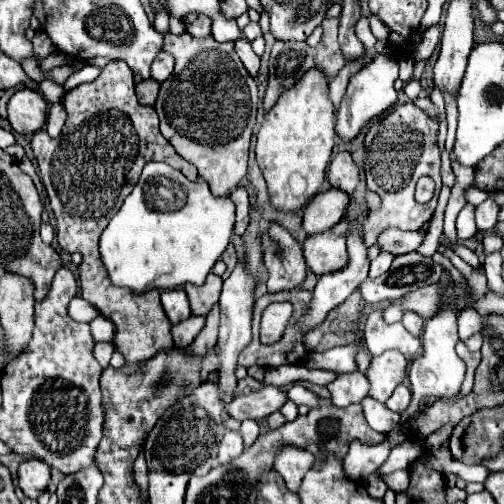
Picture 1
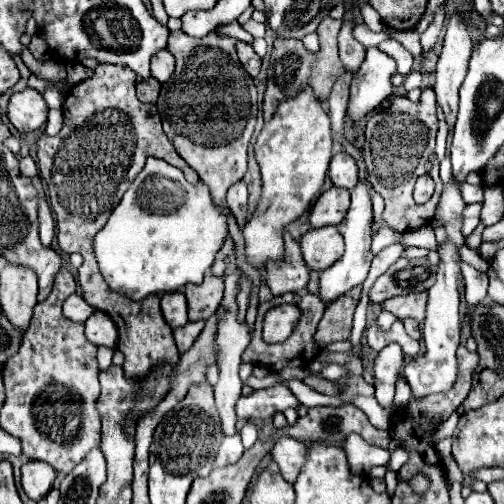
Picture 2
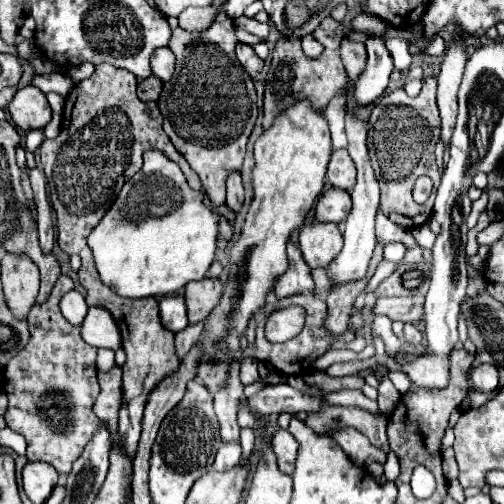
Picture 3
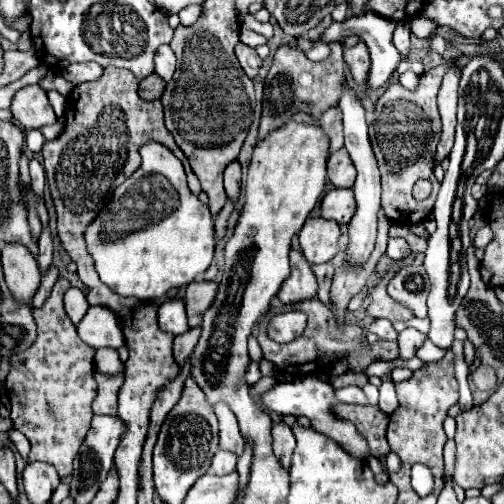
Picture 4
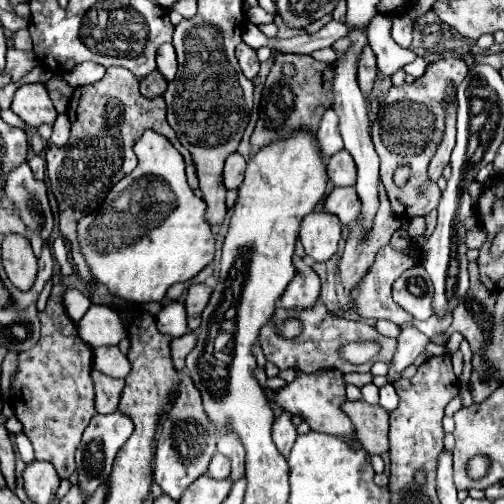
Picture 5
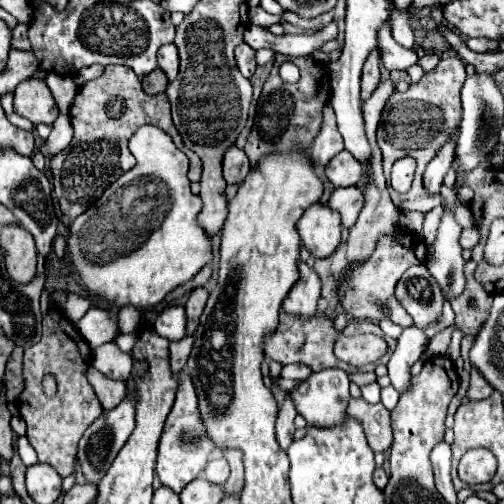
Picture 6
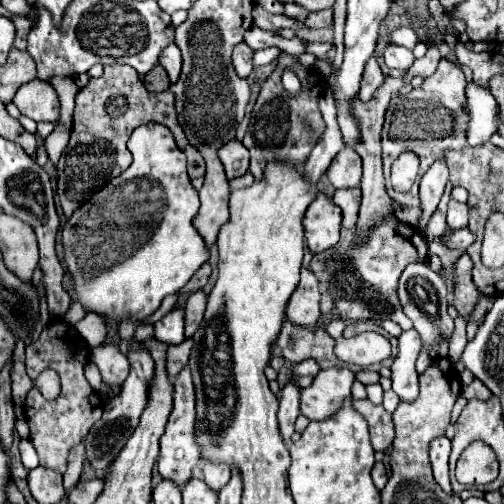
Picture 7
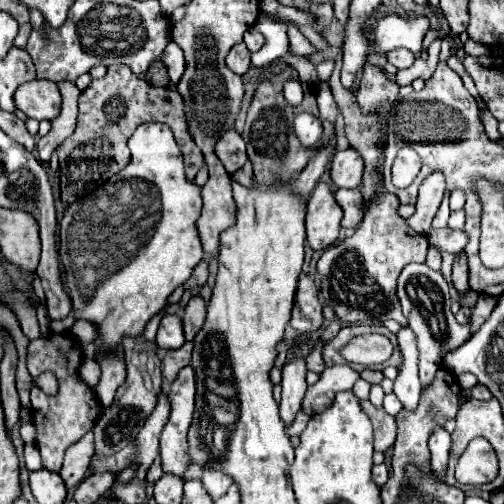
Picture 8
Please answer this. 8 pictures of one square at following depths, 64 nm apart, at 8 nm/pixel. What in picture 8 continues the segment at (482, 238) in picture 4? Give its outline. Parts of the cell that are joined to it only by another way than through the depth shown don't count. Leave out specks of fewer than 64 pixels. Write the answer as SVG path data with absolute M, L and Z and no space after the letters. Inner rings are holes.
M442 228L442 230L430 230L426 234L428 242L446 250L446 252L462 252L464 246L468 244L468 234L464 230L452 230L452 228Z

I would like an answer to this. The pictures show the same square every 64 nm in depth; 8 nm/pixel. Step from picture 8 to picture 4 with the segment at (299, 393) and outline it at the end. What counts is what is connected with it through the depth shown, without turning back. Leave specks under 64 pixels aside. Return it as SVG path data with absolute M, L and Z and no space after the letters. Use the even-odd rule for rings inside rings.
M282 422L278 426L272 428L272 440L274 440L274 454L280 460L282 468L290 468L290 460L292 460L292 452L296 448L296 438L292 436L292 430L288 426L284 426Z

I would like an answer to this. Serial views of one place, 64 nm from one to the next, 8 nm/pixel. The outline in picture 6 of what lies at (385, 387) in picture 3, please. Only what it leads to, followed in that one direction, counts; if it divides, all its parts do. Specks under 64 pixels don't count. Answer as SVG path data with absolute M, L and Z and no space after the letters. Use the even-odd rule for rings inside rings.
M388 386L388 388L382 388L382 404L388 408L388 410L392 410L394 406L396 406L396 402L398 402L398 392L392 388L392 386Z

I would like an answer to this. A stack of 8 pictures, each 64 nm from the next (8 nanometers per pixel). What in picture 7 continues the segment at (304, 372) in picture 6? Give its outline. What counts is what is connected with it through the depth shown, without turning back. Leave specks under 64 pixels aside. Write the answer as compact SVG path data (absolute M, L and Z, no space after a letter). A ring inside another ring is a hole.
M306 360L306 362L294 364L294 366L290 368L290 374L292 374L292 376L316 376L318 370L320 370L320 368L318 368L318 364L316 364L314 360Z

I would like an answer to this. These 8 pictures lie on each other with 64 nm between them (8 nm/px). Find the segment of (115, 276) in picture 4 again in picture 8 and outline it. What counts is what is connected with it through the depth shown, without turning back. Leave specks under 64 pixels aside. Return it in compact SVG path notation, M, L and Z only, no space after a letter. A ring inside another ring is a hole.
M148 122L148 124L142 124L136 128L136 132L130 136L128 140L128 148L132 150L132 162L122 170L118 172L116 176L112 176L104 186L96 188L94 192L86 194L84 198L80 198L76 204L68 206L66 208L66 214L60 222L60 262L64 266L64 272L66 272L66 280L68 280L68 288L70 288L70 298L72 298L72 306L74 310L78 312L76 318L86 318L90 322L94 322L98 326L98 332L100 332L100 338L98 342L104 344L104 346L116 346L122 336L140 336L146 322L164 308L166 304L166 298L178 288L182 286L192 270L196 268L196 264L204 258L204 250L202 250L202 244L200 244L200 238L198 238L198 232L196 232L196 218L200 216L200 208L202 208L202 198L200 198L200 188L196 184L192 184L186 174L184 174L184 162L182 162L182 152L172 136L172 130L166 126L166 124L158 124L158 122Z

